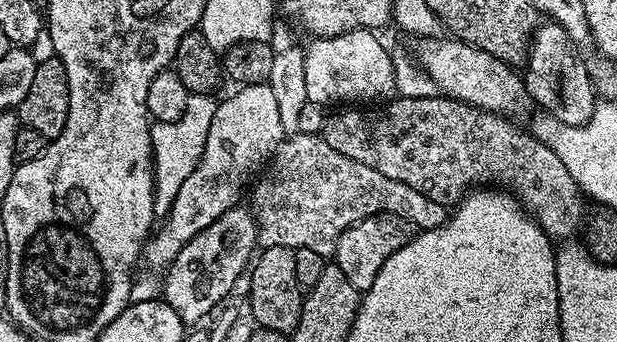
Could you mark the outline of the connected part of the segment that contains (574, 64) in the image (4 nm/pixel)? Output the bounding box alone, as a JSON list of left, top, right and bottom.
[523,21,595,125]

